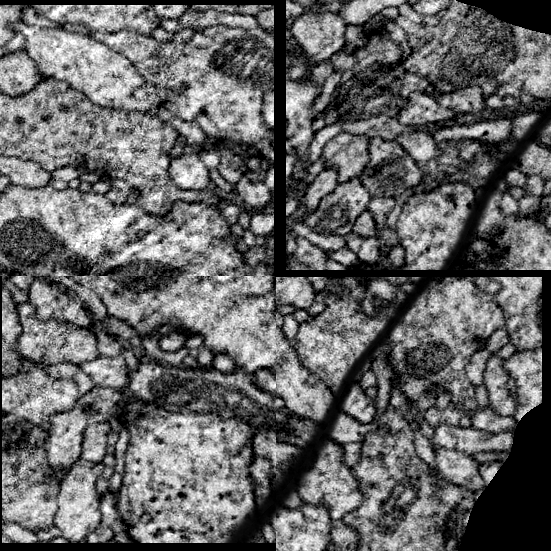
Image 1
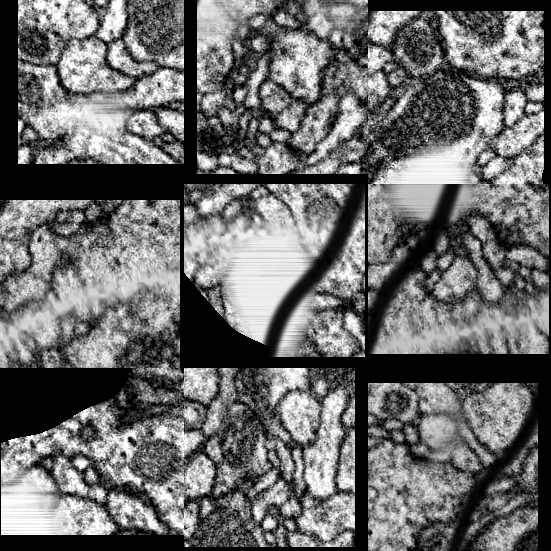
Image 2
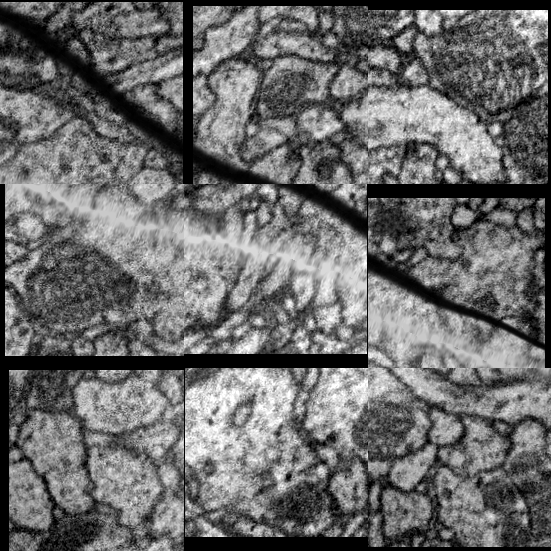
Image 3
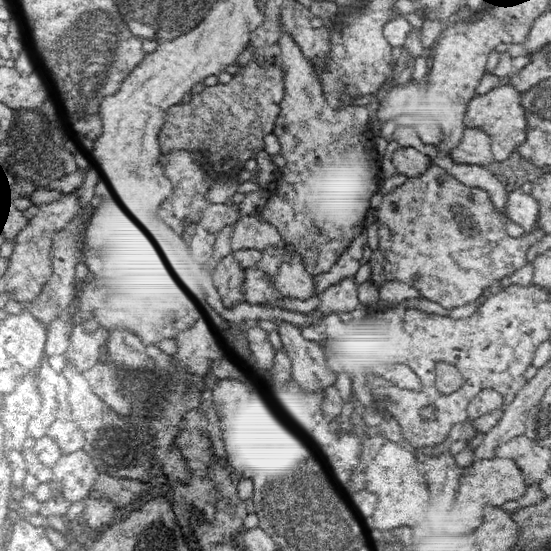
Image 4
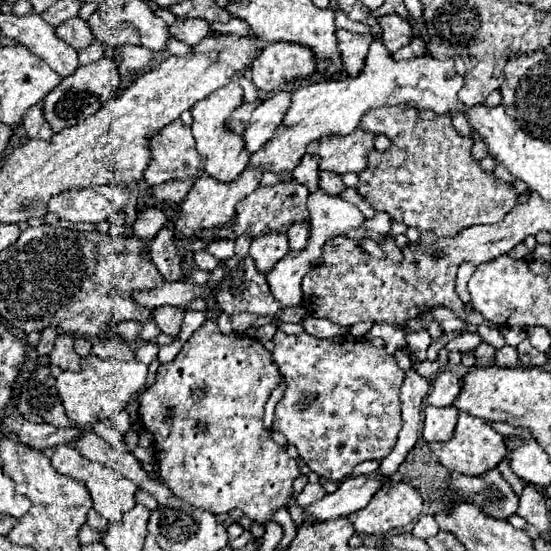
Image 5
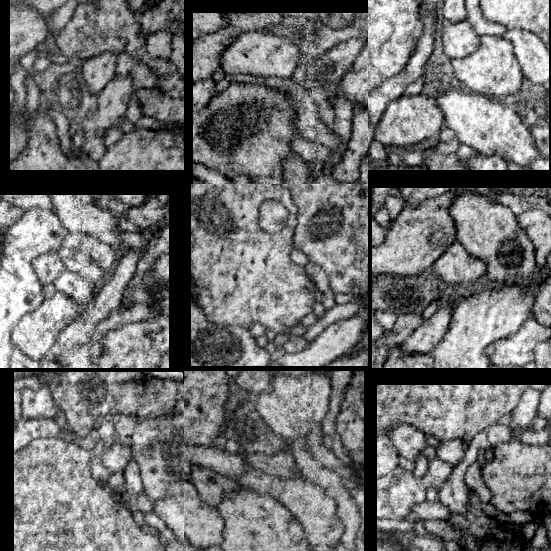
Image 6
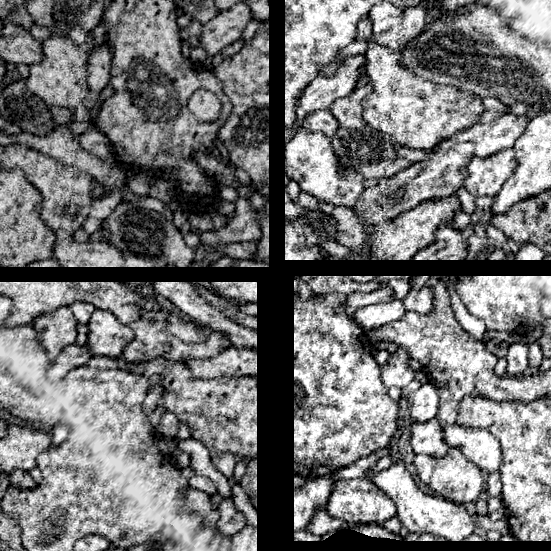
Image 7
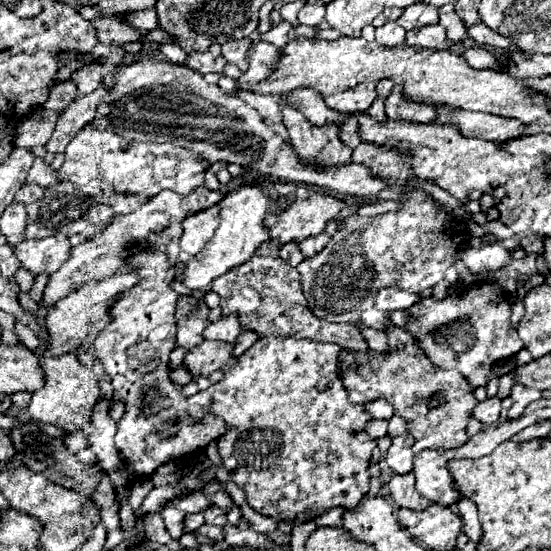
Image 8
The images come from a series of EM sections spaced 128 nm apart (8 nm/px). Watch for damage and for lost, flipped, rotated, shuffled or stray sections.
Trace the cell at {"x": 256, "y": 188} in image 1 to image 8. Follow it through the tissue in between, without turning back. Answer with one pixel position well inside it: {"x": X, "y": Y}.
{"x": 127, "y": 174}

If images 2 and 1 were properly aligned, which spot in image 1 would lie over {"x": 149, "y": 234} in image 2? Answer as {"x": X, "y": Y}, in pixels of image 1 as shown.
{"x": 95, "y": 127}

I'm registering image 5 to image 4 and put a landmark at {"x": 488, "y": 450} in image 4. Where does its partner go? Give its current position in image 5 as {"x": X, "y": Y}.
{"x": 140, "y": 474}

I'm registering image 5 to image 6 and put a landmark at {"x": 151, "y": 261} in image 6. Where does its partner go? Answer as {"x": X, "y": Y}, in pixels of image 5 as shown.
{"x": 174, "y": 55}

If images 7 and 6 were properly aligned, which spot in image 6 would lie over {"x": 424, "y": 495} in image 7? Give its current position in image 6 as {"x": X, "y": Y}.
{"x": 468, "y": 99}

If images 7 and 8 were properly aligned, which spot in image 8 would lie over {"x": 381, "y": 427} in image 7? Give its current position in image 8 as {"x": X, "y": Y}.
{"x": 362, "y": 472}

